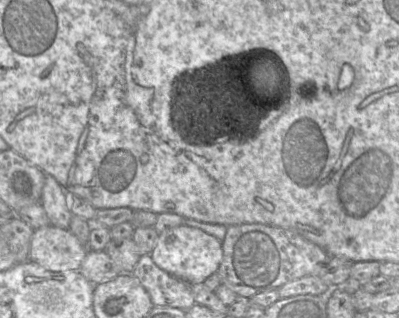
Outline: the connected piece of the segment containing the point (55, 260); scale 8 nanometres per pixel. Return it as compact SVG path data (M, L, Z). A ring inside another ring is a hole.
M50 224L34 230L29 260L53 272L79 270L87 251L69 229Z

